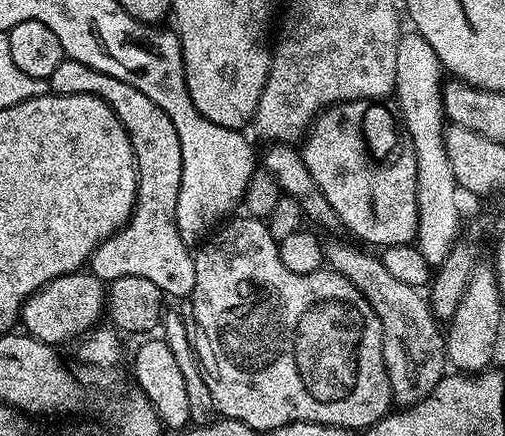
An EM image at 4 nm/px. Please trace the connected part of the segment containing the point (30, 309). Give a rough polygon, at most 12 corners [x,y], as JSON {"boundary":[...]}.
{"boundary":[[81,269],[22,308],[44,343],[79,340],[101,322],[105,280]]}

